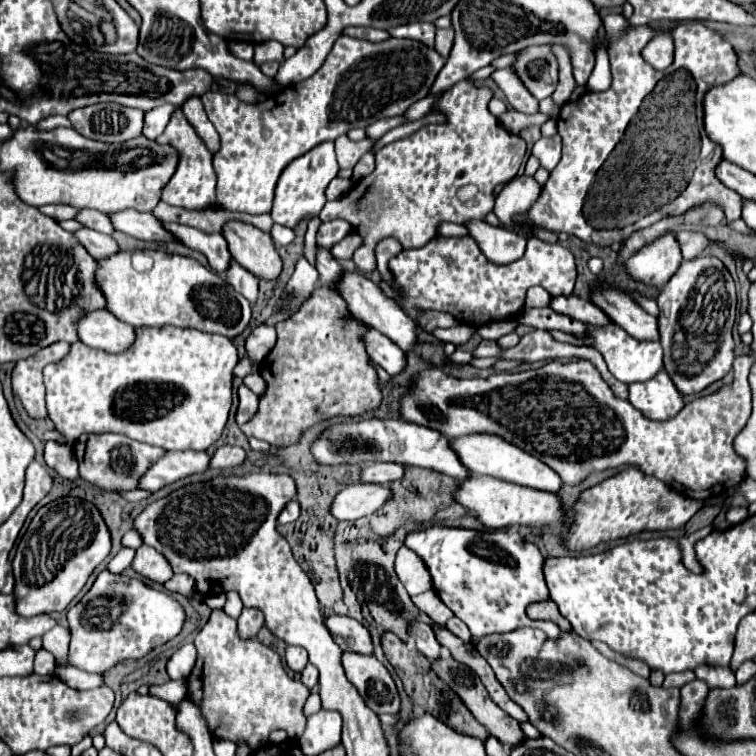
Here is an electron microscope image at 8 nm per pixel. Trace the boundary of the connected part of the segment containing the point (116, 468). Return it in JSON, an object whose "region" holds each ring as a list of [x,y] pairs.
{"region":[[[90,433],[74,441],[74,455],[80,463],[80,479],[98,485],[100,489],[110,493],[138,489],[138,481],[144,477],[148,467],[162,457],[162,453],[166,453],[166,449],[146,445],[118,433]]]}

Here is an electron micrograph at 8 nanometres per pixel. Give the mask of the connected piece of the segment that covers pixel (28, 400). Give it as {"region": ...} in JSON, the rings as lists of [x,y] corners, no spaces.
{"region":[[[60,341],[16,363],[12,371],[12,391],[20,399],[20,403],[24,405],[30,417],[34,419],[48,417],[48,411],[44,405],[44,393],[42,393],[42,369],[48,363],[56,363],[64,359],[68,351],[70,351],[70,343]]]}

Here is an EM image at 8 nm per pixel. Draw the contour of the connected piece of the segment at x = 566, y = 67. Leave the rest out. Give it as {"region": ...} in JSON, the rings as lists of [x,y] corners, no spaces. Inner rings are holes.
{"region":[[[558,47],[558,49],[552,49],[552,53],[556,55],[558,59],[558,85],[556,85],[556,91],[552,93],[552,99],[554,103],[566,103],[576,81],[572,77],[572,65],[570,65],[570,57],[566,53],[566,49]]]}

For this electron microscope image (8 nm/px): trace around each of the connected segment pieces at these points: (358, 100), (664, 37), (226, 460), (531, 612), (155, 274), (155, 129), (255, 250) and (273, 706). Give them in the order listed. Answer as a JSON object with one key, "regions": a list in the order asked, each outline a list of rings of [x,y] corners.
{"regions":[[[[340,35],[322,67],[312,77],[276,91],[262,105],[246,105],[238,101],[234,95],[218,91],[204,93],[202,103],[206,115],[220,133],[220,151],[214,153],[214,171],[218,175],[216,205],[226,211],[250,215],[270,213],[276,181],[288,163],[292,163],[294,159],[298,159],[300,155],[304,155],[306,151],[324,141],[334,141],[350,129],[366,129],[368,125],[384,117],[404,115],[414,101],[430,93],[430,87],[442,65],[444,59],[434,49],[426,49],[426,45],[418,41],[390,39],[382,43],[370,43],[364,39]]],[[[660,33],[642,50],[643,58],[650,61],[650,65],[654,65],[654,69],[658,71],[664,71],[670,67],[672,53],[674,53],[674,45],[668,33]]],[[[218,447],[216,453],[212,455],[210,465],[214,469],[232,469],[232,467],[240,467],[246,461],[246,451],[242,447]]],[[[544,599],[544,601],[536,601],[536,603],[532,603],[532,605],[528,605],[528,609],[526,609],[526,615],[530,617],[530,619],[542,619],[542,621],[552,621],[552,623],[556,623],[562,631],[572,631],[572,627],[570,627],[570,623],[560,615],[560,611],[558,611],[558,605],[552,601],[552,599]]],[[[120,251],[108,259],[98,261],[98,285],[102,285],[108,301],[108,311],[120,321],[134,327],[190,327],[204,333],[218,333],[228,339],[238,337],[250,323],[250,303],[226,285],[224,275],[202,267],[192,257],[170,255],[164,251],[150,251],[154,259],[150,271],[136,271],[132,267],[134,251]]],[[[160,105],[152,111],[144,113],[144,129],[142,135],[146,139],[156,139],[158,135],[162,135],[162,131],[166,129],[168,121],[170,121],[170,113],[174,111],[174,105]]],[[[230,223],[222,235],[228,241],[228,249],[234,261],[240,263],[246,271],[258,279],[278,279],[282,273],[282,259],[268,233],[262,233],[260,229],[246,223]]],[[[222,609],[211,612],[208,623],[196,635],[194,645],[198,659],[188,677],[188,697],[200,705],[214,737],[234,743],[242,739],[252,749],[260,749],[276,729],[288,731],[290,739],[302,735],[306,725],[302,705],[310,689],[286,673],[274,649],[262,645],[258,639],[242,639],[238,635],[237,621]]]]}

